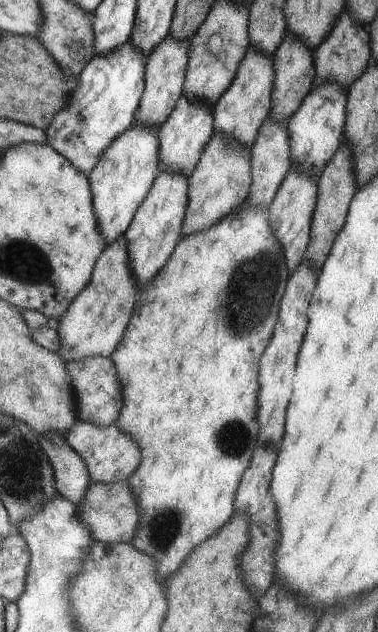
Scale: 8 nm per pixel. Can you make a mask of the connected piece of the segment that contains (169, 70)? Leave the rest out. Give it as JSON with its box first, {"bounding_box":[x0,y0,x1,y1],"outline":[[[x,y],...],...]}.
{"bounding_box":[131,36,188,128],"outline":[[[169,36],[164,38],[150,52],[144,66],[144,87],[140,96],[131,125],[154,126],[158,128],[170,115],[180,96],[185,76],[185,65],[188,61],[188,39],[175,40]]]}

